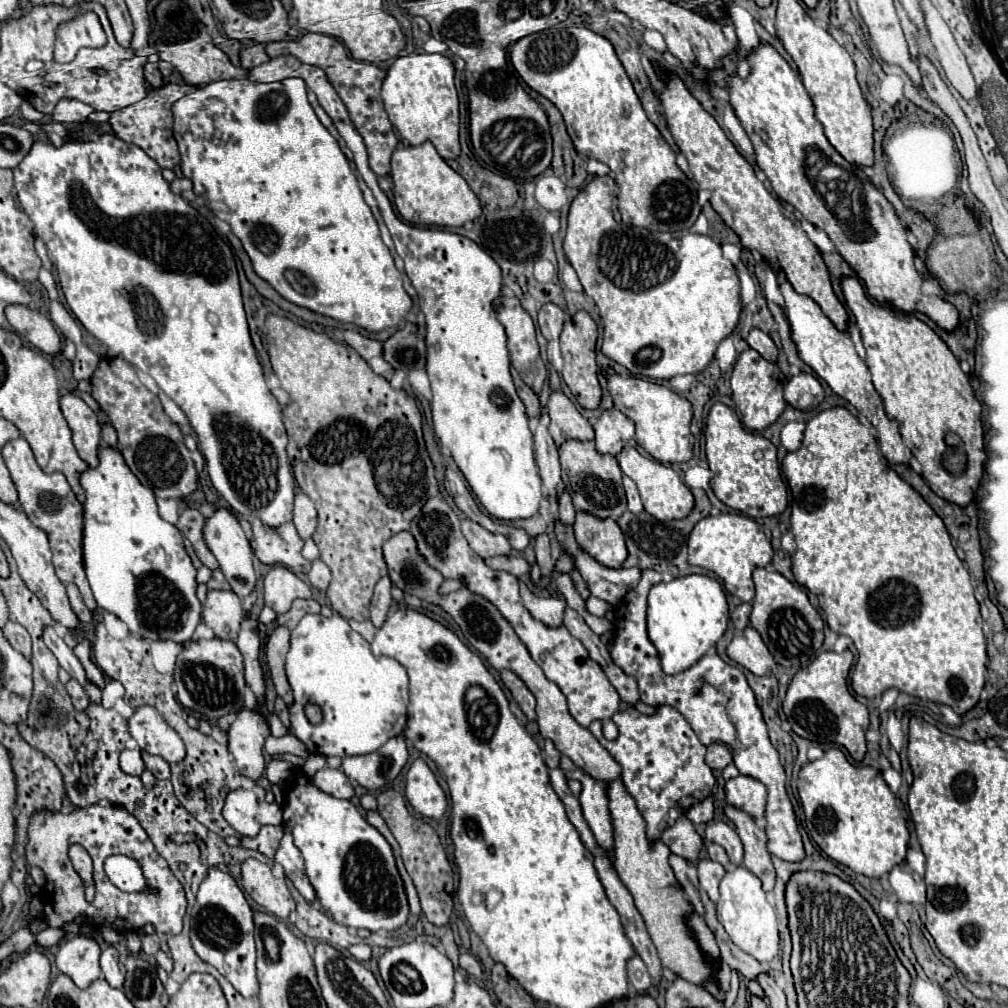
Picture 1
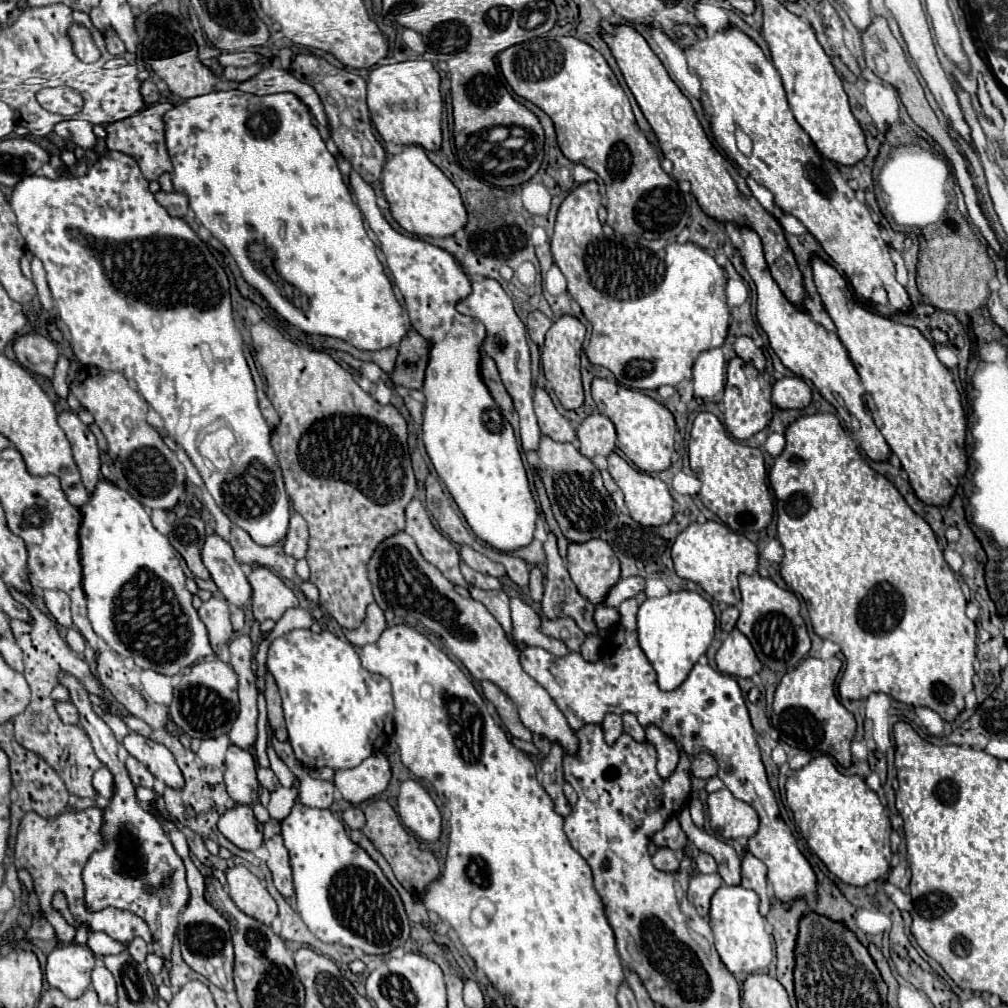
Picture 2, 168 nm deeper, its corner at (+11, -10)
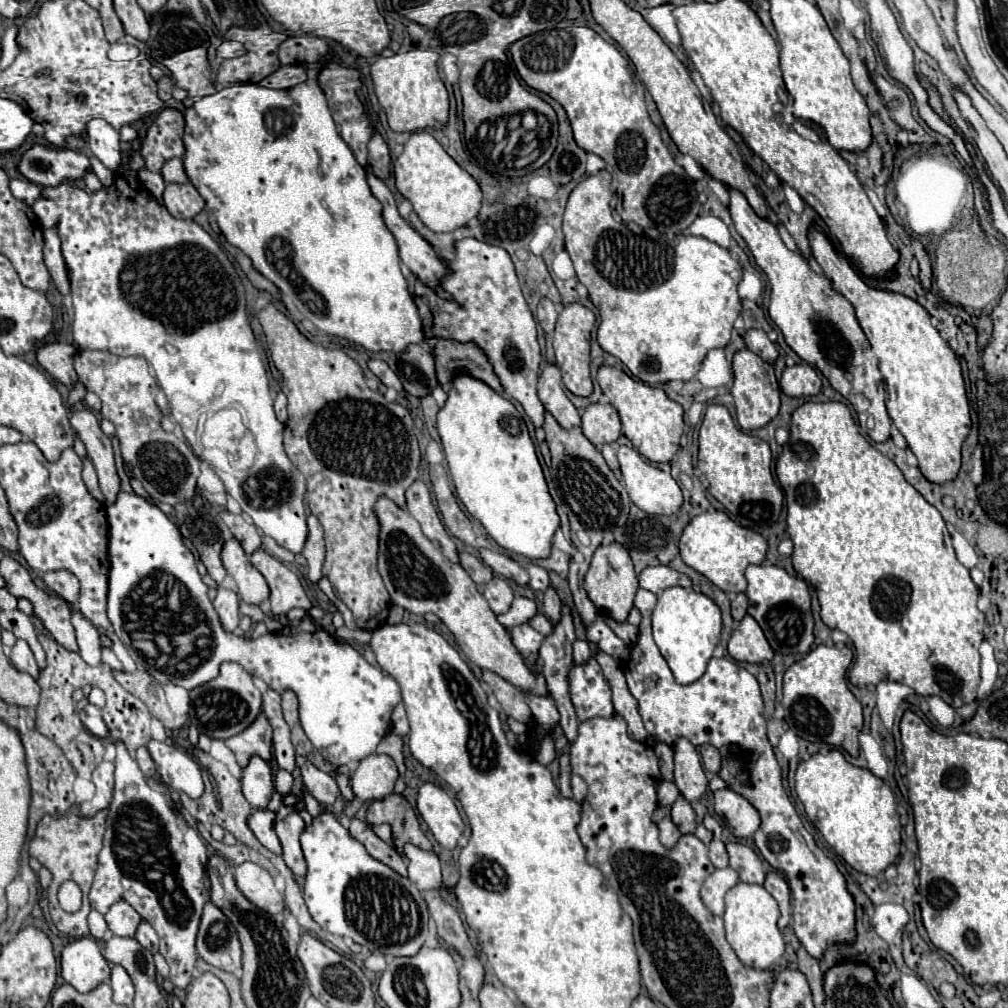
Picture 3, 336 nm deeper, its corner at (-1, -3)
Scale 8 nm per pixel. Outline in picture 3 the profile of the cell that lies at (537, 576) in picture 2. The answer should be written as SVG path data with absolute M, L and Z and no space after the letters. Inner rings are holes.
M547 589L545 597L543 597L543 611L549 617L549 621L553 625L557 625L561 621L561 599L557 595L555 589Z

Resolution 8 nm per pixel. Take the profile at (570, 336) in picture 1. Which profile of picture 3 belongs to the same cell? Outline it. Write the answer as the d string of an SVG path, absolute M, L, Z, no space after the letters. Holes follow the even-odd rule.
M571 303L563 307L559 313L557 325L555 325L555 335L553 335L553 347L555 347L555 357L557 365L563 373L563 383L565 387L579 397L587 397L593 393L593 383L589 375L589 335L591 329L595 327L595 315L581 303Z

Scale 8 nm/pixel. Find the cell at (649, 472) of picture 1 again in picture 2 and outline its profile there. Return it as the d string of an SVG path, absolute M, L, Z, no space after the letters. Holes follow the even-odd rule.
M615 452L609 456L609 474L621 488L621 492L625 496L625 506L629 508L629 514L631 514L631 518L635 518L635 522L639 522L643 526L663 526L663 524L671 522L675 500L671 498L669 486L661 478L653 478L637 468L633 468L627 460L623 460Z

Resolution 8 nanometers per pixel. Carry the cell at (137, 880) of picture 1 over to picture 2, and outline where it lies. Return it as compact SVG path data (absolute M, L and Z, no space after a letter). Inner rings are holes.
M59 672L59 684L69 690L71 702L79 710L79 724L87 730L97 758L113 772L115 776L115 796L111 804L103 810L103 838L105 838L105 848L95 852L85 870L83 870L83 882L85 882L85 902L89 910L101 910L107 906L129 910L137 916L141 916L155 940L161 942L163 946L163 958L169 958L171 946L173 946L173 936L179 924L179 914L181 908L185 906L185 898L189 896L187 890L183 892L173 892L173 890L161 890L163 884L171 882L177 874L183 872L183 862L177 856L169 836L161 828L159 820L141 808L141 804L135 798L135 786L129 780L129 774L125 770L125 764L119 762L117 758L117 740L111 732L111 728L93 712L93 702L89 700L89 692L83 688L83 684L69 672Z

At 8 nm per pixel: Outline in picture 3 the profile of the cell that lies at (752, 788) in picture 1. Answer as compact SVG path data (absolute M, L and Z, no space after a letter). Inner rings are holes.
M721 789L713 793L713 801L715 813L721 815L729 823L729 827L735 829L735 837L747 839L759 829L759 813L739 793L731 789Z

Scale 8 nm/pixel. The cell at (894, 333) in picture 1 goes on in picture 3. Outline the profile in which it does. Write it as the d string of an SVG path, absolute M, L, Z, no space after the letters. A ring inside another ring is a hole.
M815 227L809 229L809 245L819 267L833 281L833 287L855 307L857 321L879 359L887 391L887 413L919 459L919 469L933 483L955 479L961 467L961 447L971 429L969 401L957 355L947 347L947 341L931 325L929 313L915 299L869 287Z

